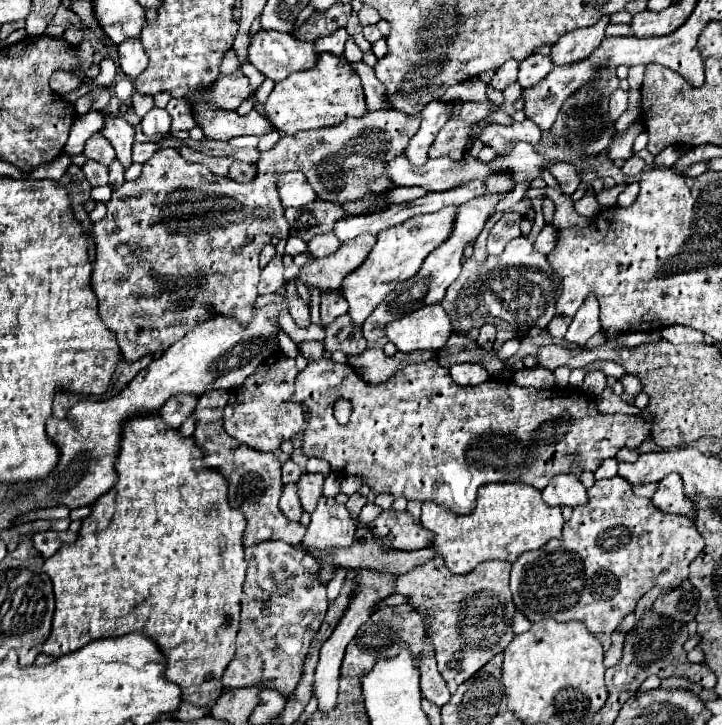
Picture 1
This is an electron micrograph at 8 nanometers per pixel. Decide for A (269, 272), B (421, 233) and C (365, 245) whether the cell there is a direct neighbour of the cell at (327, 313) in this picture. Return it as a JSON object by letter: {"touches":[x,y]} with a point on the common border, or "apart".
{"A":"apart","B":{"touches":[345,300]},"C":{"touches":[331,289]}}

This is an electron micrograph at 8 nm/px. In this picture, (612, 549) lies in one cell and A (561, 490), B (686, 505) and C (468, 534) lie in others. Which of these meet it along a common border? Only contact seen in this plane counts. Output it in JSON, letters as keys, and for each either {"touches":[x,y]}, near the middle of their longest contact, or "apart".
{"A":{"touches":[587,503]},"B":{"touches":[670,513]},"C":{"touches":[543,545]}}

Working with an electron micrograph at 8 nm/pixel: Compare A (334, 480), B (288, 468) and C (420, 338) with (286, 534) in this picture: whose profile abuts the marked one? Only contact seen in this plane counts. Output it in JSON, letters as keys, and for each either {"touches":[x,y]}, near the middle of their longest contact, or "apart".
{"A":"apart","B":{"touches":[280,475]},"C":"apart"}

